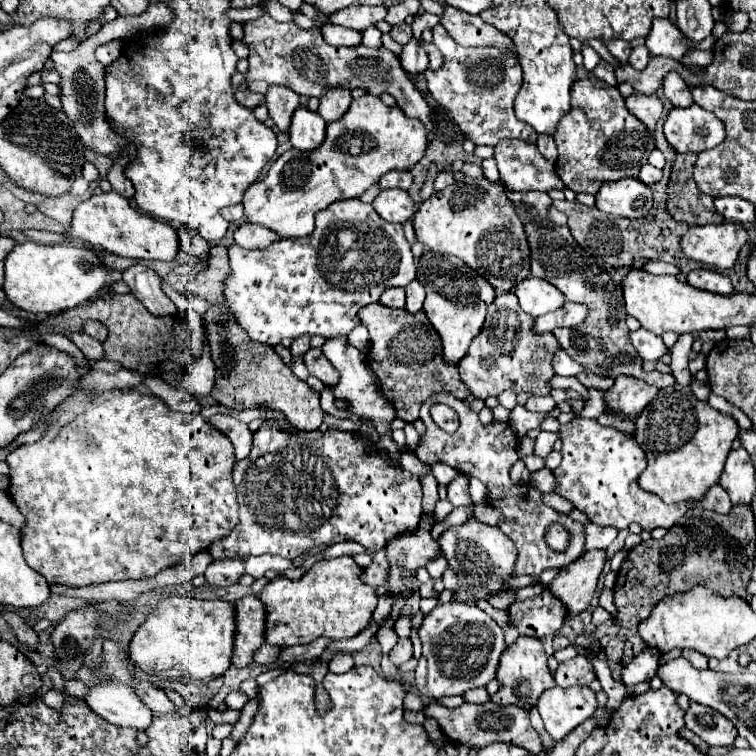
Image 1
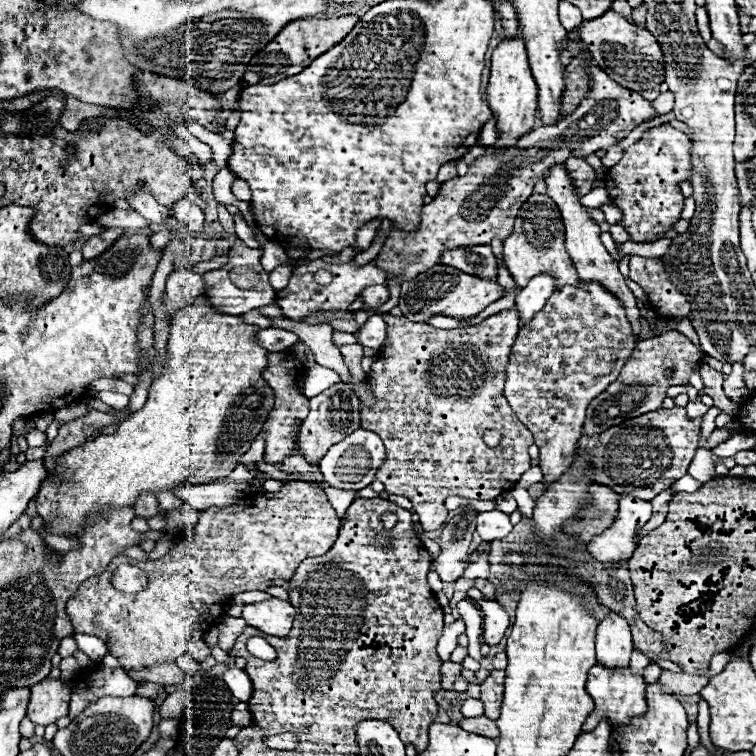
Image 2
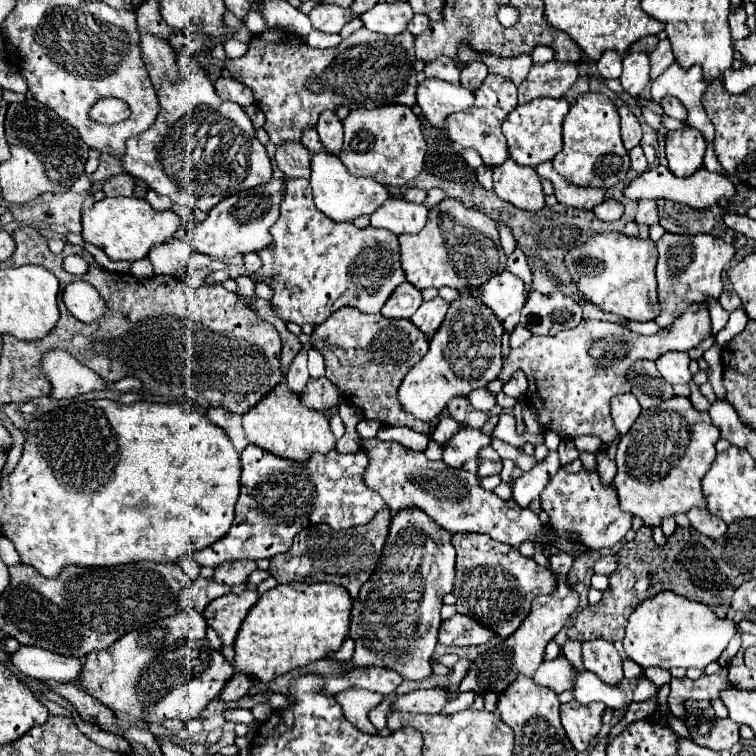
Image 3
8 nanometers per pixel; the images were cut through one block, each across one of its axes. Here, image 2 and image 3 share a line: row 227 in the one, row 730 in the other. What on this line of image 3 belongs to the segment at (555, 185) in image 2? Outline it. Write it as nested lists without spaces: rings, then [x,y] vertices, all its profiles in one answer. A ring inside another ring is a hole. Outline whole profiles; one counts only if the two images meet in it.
[[[576,700],[560,706],[562,726],[564,726],[566,736],[570,738],[572,746],[578,752],[584,752],[588,748],[588,744],[600,732],[600,728],[602,728],[600,718],[602,718],[604,708],[606,706],[598,704],[598,702],[584,706],[584,704],[578,704]]]

